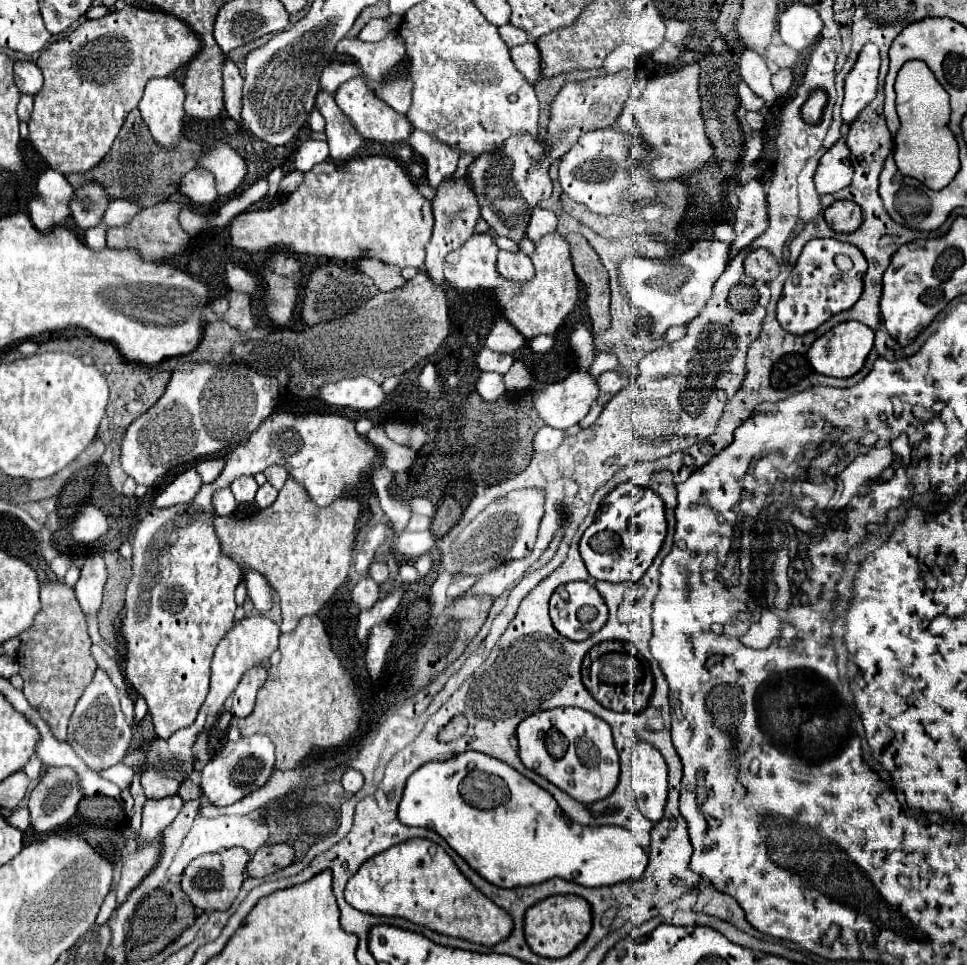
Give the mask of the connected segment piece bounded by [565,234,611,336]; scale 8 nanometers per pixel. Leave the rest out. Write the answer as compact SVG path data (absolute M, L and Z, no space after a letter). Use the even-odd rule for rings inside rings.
M579 234L565 236L571 246L571 258L575 274L587 288L587 312L591 316L593 336L605 332L611 326L609 316L609 276L595 250Z

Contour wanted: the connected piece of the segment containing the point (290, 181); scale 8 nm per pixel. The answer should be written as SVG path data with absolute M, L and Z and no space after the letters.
M291 172L291 174L287 174L283 180L281 180L281 184L279 184L279 192L283 192L283 194L289 194L291 190L295 190L299 184L303 182L303 172Z

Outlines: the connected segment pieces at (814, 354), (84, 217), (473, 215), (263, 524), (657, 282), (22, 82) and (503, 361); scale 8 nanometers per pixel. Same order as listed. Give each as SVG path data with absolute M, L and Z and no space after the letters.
M853 320L851 322L841 322L833 330L825 332L823 336L819 336L813 342L813 346L807 352L809 362L815 362L815 372L817 374L833 376L833 378L851 378L853 374L857 374L863 368L865 358L873 348L873 336L875 334L865 324L859 324L859 322L853 322Z
M85 182L79 188L75 188L73 200L69 202L69 210L77 226L81 230L87 230L91 226L101 224L101 218L109 202L111 198L107 196L105 188L99 182Z
M443 180L437 188L437 196L433 200L433 214L435 214L435 228L433 228L433 236L431 242L427 244L427 258L425 258L425 272L429 276L429 280L435 286L443 286L443 262L445 256L453 250L457 250L459 246L463 246L471 236L473 236L473 228L479 220L479 206L475 200L475 194L471 190L471 186L463 180Z
M287 478L277 500L249 518L217 516L215 530L223 544L223 552L237 564L249 564L263 574L281 604L281 632L291 632L303 616L317 614L319 608L345 582L351 566L351 552L357 536L359 502L355 498L337 498L325 508L315 506L307 492Z
M699 240L689 250L681 252L671 260L651 260L643 256L627 256L621 262L621 290L629 296L629 300L645 310L653 324L649 330L651 340L661 340L671 326L689 324L697 312L711 298L711 290L715 280L727 268L727 252L729 246L717 240Z
M15 60L13 62L13 80L15 80L15 86L19 88L19 92L33 96L35 92L39 92L41 84L43 84L43 74L37 68L37 64L27 62L27 60Z
M483 348L477 352L475 362L477 362L479 370L483 370L483 372L497 372L503 376L503 374L507 374L507 370L515 362L515 358L513 358L513 354L499 354L499 352Z

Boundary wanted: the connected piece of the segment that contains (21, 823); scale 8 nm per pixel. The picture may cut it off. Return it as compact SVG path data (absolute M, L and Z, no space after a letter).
M17 808L9 818L7 818L9 824L13 824L15 828L24 832L29 828L29 810L27 808Z

